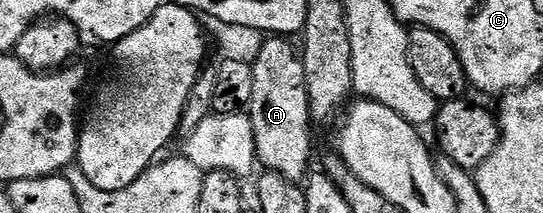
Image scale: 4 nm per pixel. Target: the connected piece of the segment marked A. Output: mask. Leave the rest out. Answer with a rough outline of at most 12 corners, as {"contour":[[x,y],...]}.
{"contour":[[291,40],[260,45],[252,119],[257,162],[303,182],[312,161],[306,71]]}

